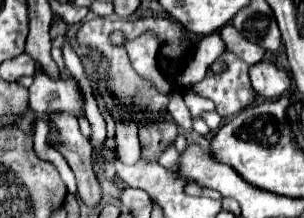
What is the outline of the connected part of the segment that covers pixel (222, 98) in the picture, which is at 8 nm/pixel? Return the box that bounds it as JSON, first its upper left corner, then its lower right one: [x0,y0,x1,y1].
[178,52,258,118]

